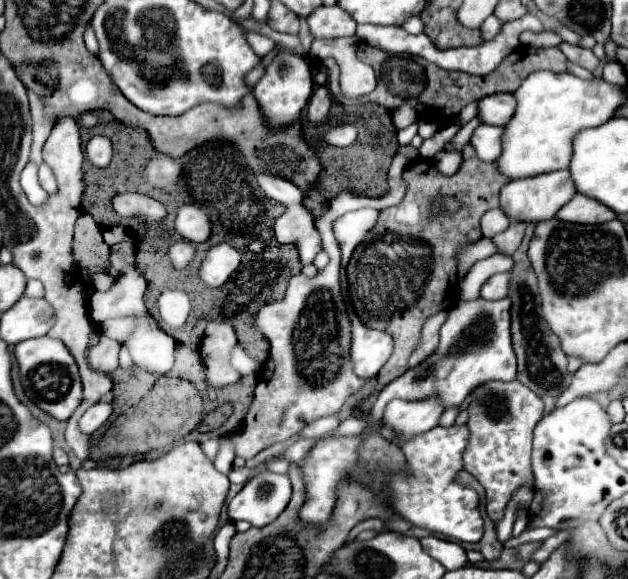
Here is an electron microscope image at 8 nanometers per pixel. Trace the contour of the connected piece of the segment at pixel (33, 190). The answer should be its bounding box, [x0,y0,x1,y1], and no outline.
[20,163,48,207]

